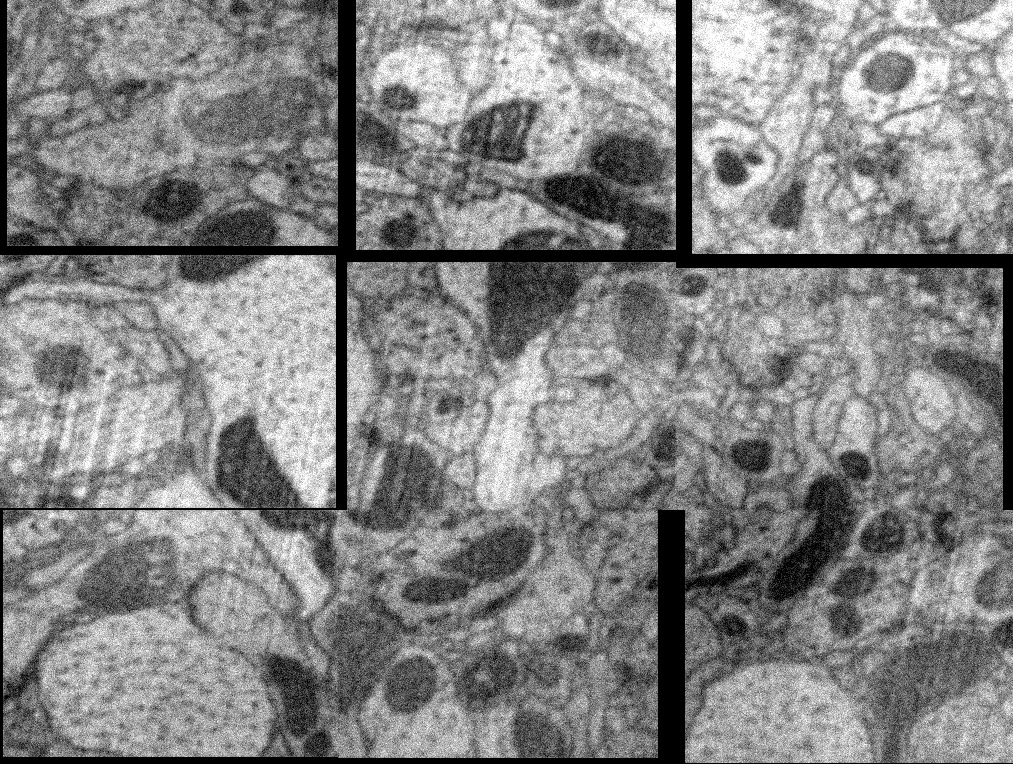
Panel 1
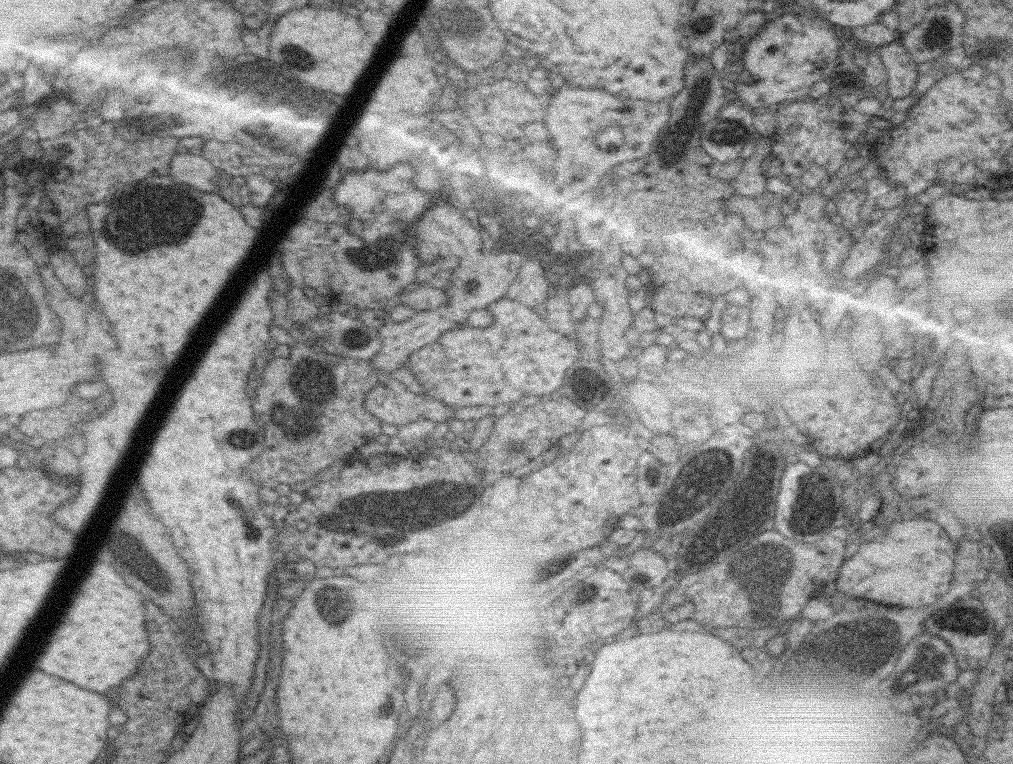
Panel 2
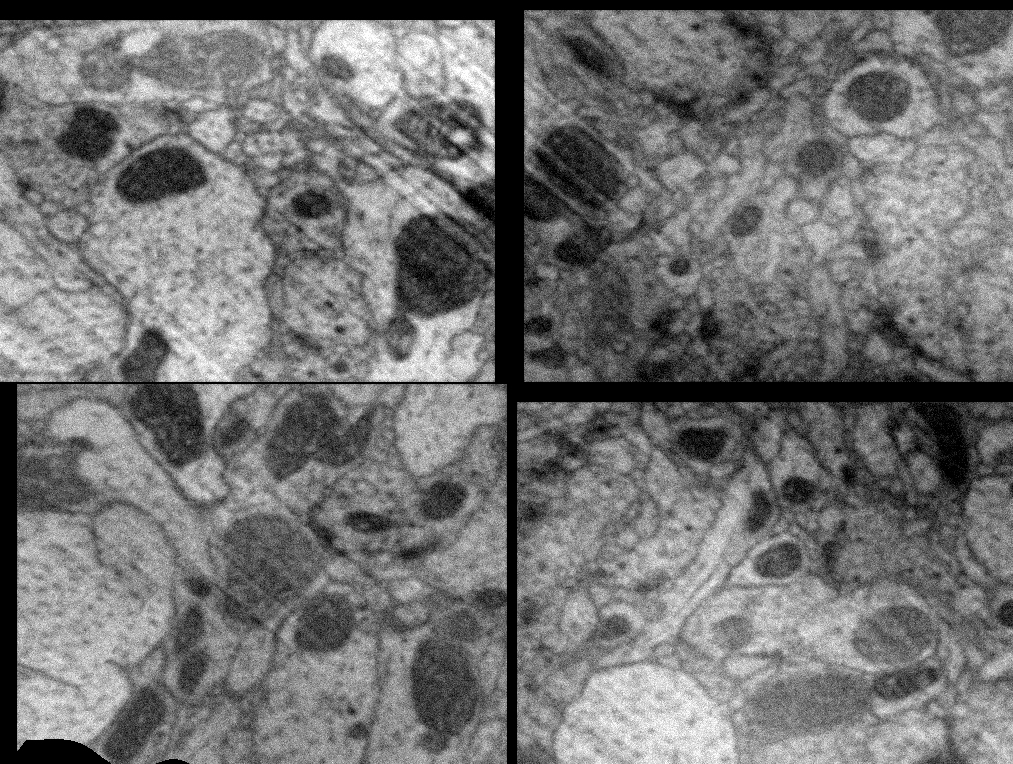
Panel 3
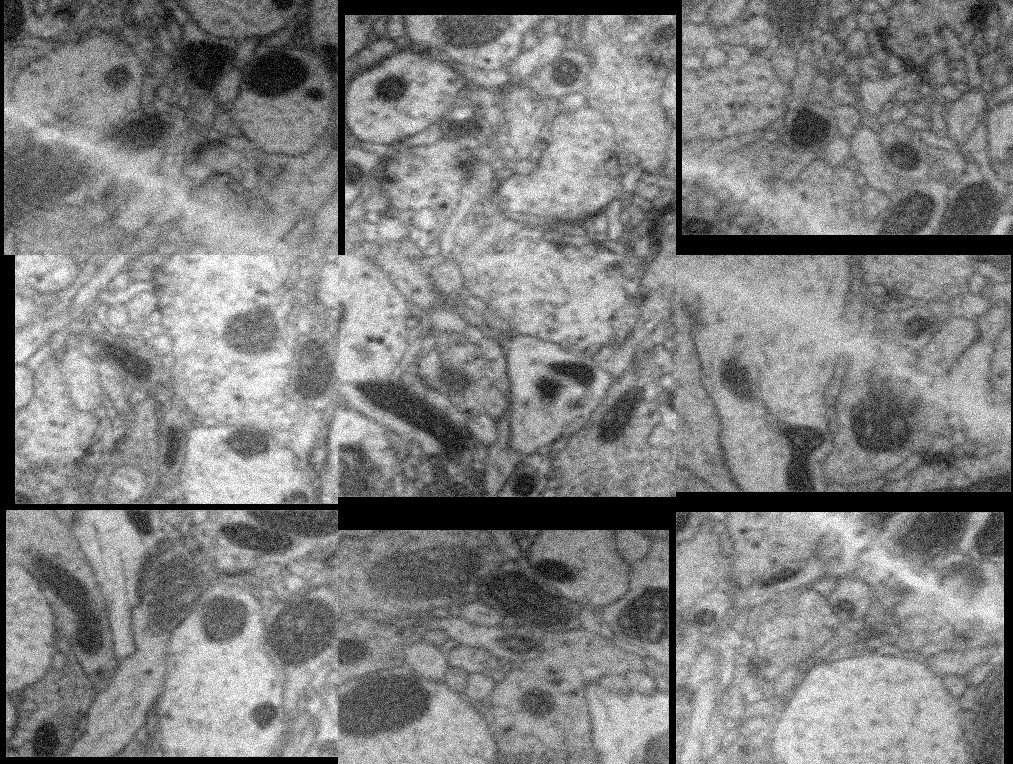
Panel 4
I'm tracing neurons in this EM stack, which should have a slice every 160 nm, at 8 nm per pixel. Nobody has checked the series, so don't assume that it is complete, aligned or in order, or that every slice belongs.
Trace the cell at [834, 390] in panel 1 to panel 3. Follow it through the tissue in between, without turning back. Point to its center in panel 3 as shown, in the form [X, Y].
[767, 438]

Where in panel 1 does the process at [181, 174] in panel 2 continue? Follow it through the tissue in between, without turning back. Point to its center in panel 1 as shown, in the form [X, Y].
[277, 191]

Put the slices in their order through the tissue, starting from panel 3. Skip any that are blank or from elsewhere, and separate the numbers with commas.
3, 1, 4, 2

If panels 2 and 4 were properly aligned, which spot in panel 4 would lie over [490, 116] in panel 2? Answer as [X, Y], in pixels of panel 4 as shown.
[449, 370]

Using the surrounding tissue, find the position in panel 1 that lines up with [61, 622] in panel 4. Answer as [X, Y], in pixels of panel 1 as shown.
[273, 691]

